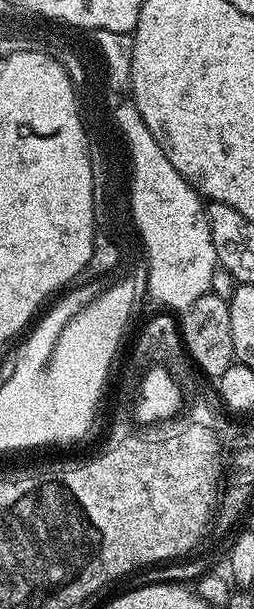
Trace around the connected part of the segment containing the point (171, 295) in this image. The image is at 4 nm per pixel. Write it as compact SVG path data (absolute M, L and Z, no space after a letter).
M122 102L114 105L117 124L123 125L123 131L127 132L127 139L134 148L135 155L135 188L134 204L135 216L138 217L139 229L137 236L143 239L143 248L147 251L147 288L151 296L167 310L182 310L193 306L201 294L211 291L211 279L217 270L215 251L213 250L213 238L209 234L209 222L204 197L200 196L190 182L182 176L165 158L165 150L157 146L157 138L149 134L149 126L145 126L145 118L137 110L134 102Z

